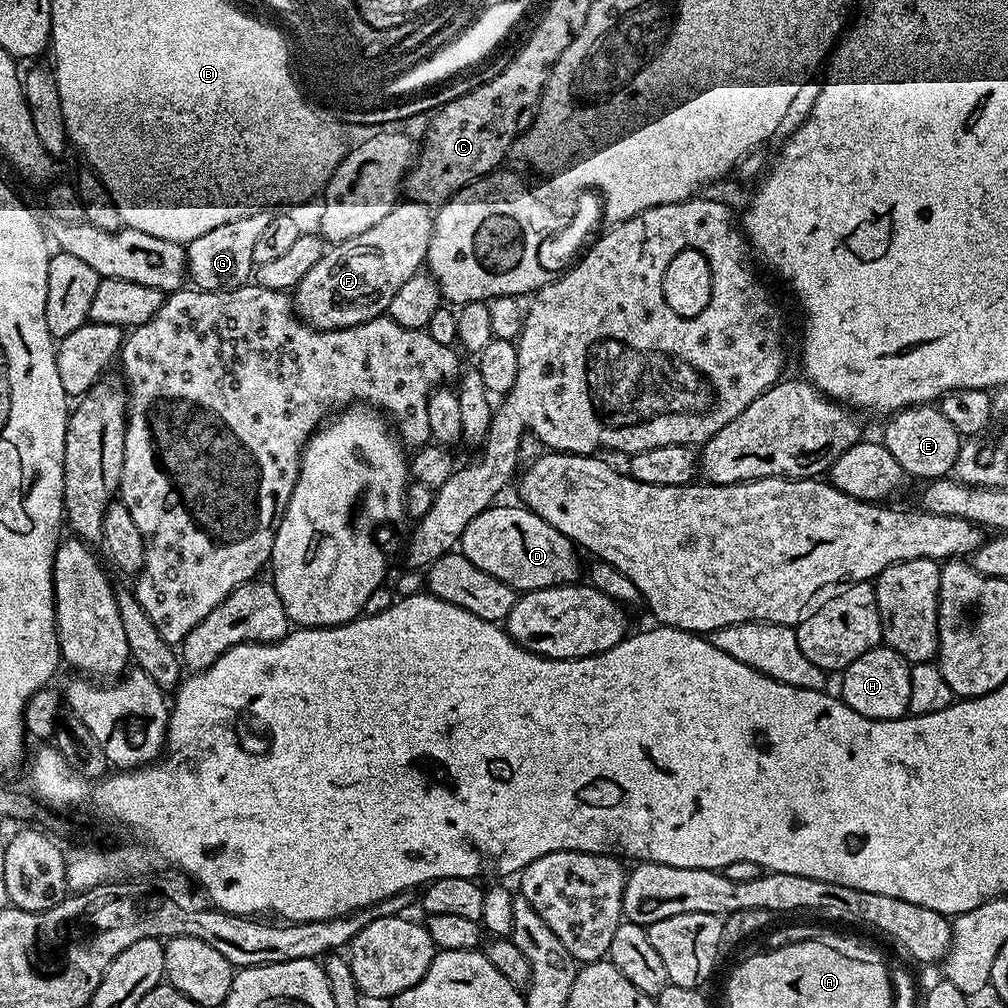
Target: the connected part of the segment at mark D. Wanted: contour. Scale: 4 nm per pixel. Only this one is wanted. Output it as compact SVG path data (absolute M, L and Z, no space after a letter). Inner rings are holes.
M487 508L466 526L458 545L478 570L486 570L494 578L502 578L517 593L533 592L539 588L549 588L559 584L575 584L581 579L580 556L575 544L566 534L554 530L538 514L529 508Z

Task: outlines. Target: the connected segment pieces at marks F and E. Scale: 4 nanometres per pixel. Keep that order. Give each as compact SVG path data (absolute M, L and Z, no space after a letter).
M400 202L396 207L377 222L370 226L370 230L358 234L341 244L333 244L325 251L309 272L303 276L294 289L294 311L311 328L318 328L321 332L338 330L358 326L362 322L370 322L374 318L385 315L390 306L390 298L398 294L399 288L410 282L412 276L417 275L425 267L428 259L428 247L432 237L433 213L429 205L419 202Z
M917 406L903 408L887 417L888 425L884 428L882 442L890 454L894 454L894 462L902 466L905 477L917 476L923 482L943 480L951 473L954 462L958 458L958 450L962 437L954 426L950 426L947 418L936 406Z

